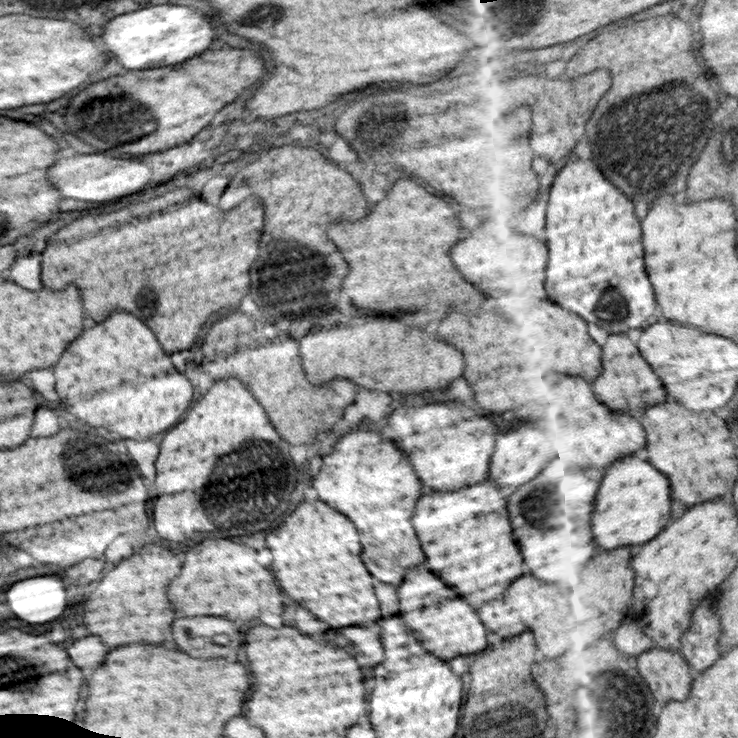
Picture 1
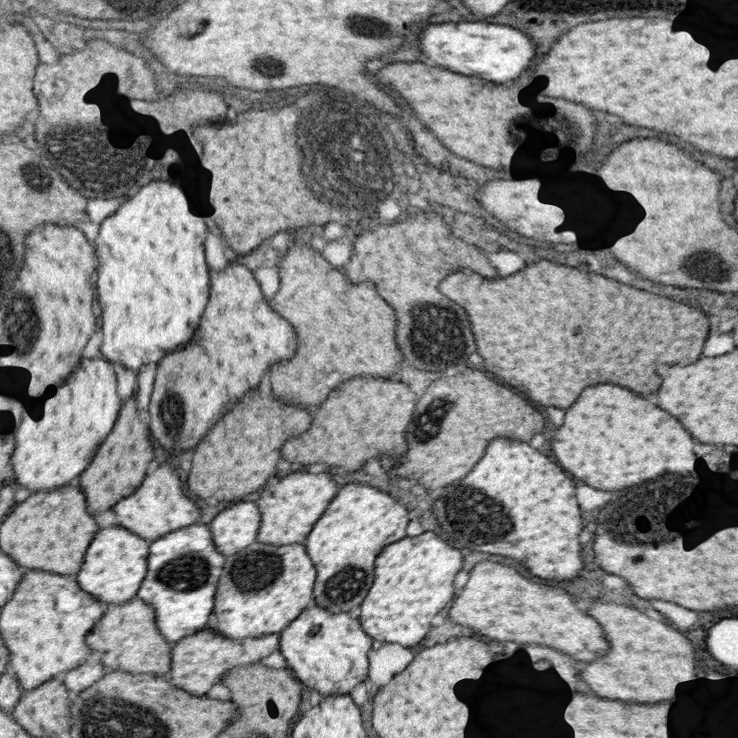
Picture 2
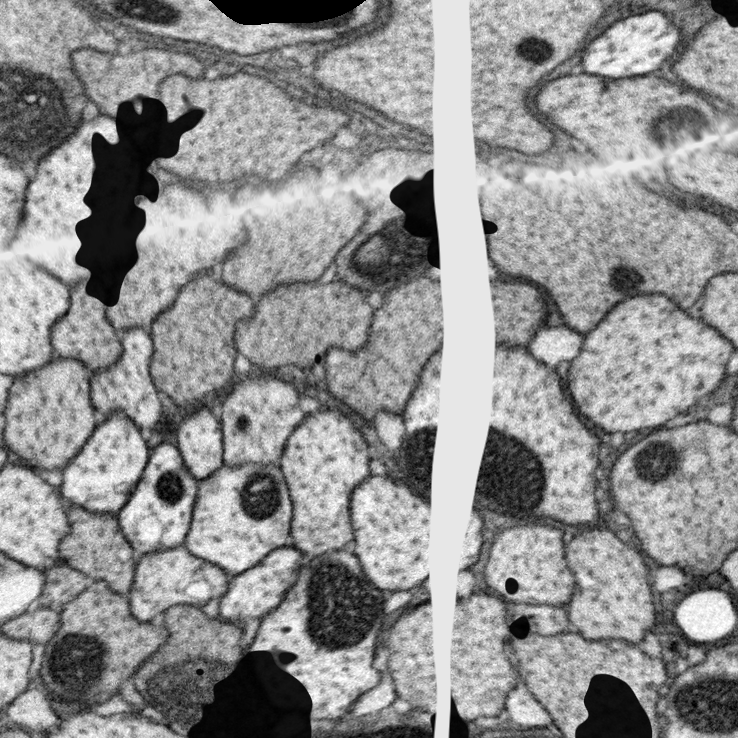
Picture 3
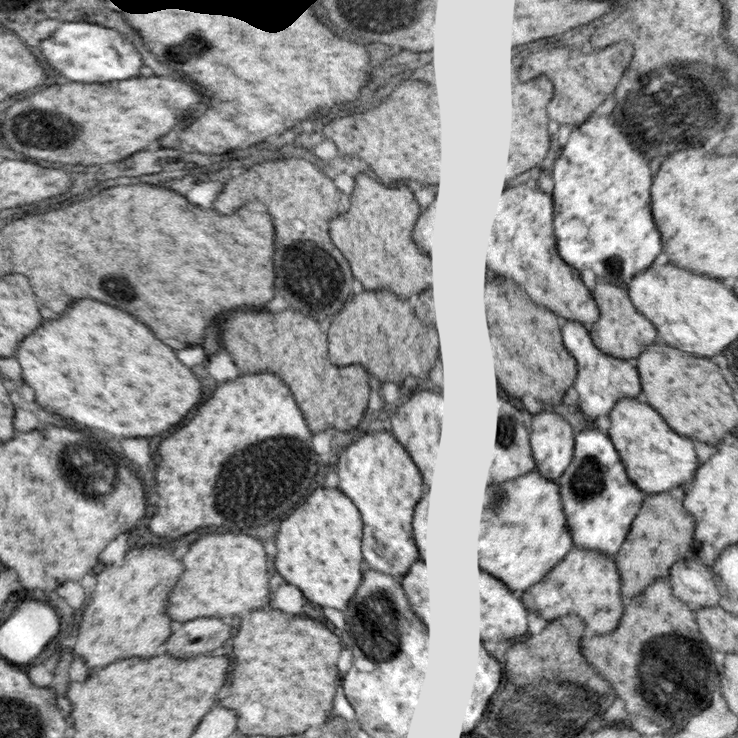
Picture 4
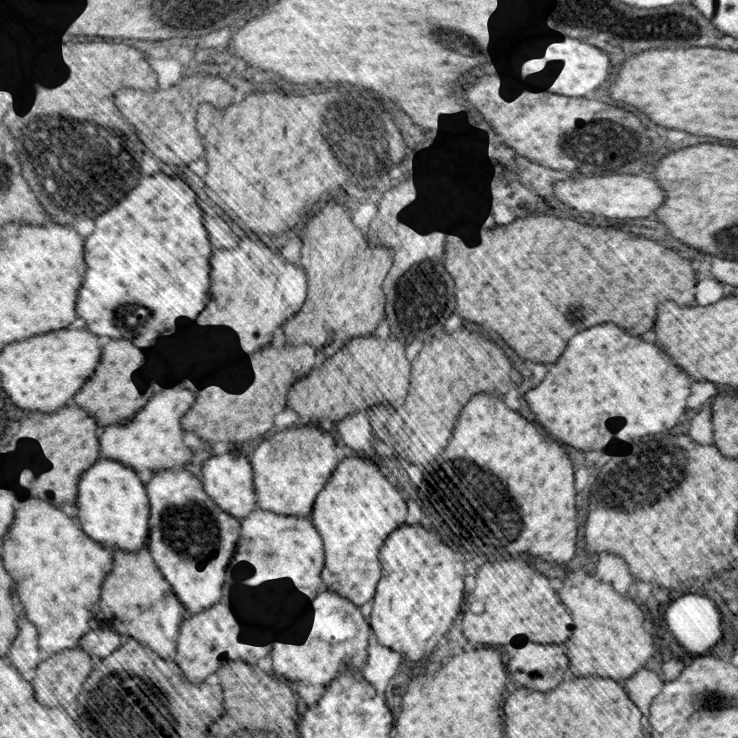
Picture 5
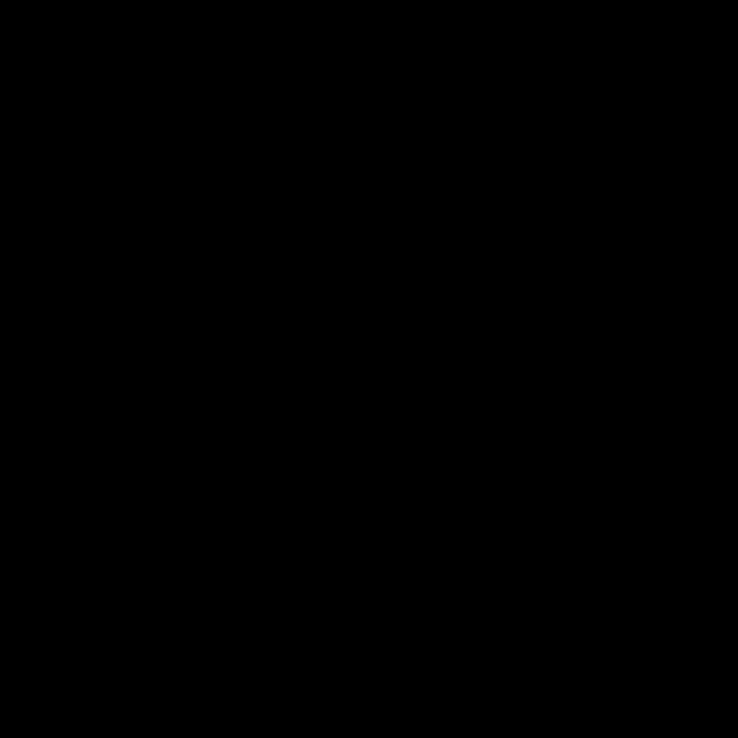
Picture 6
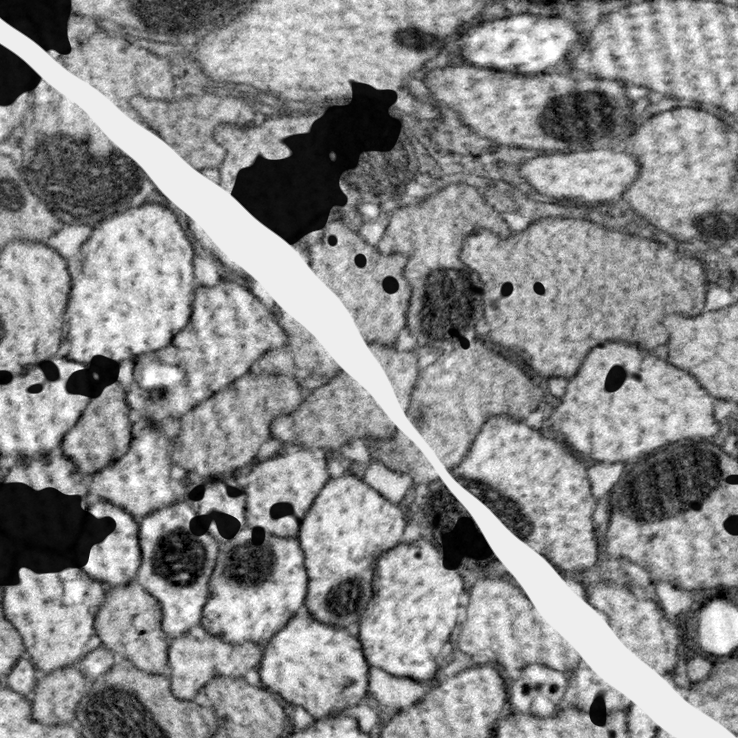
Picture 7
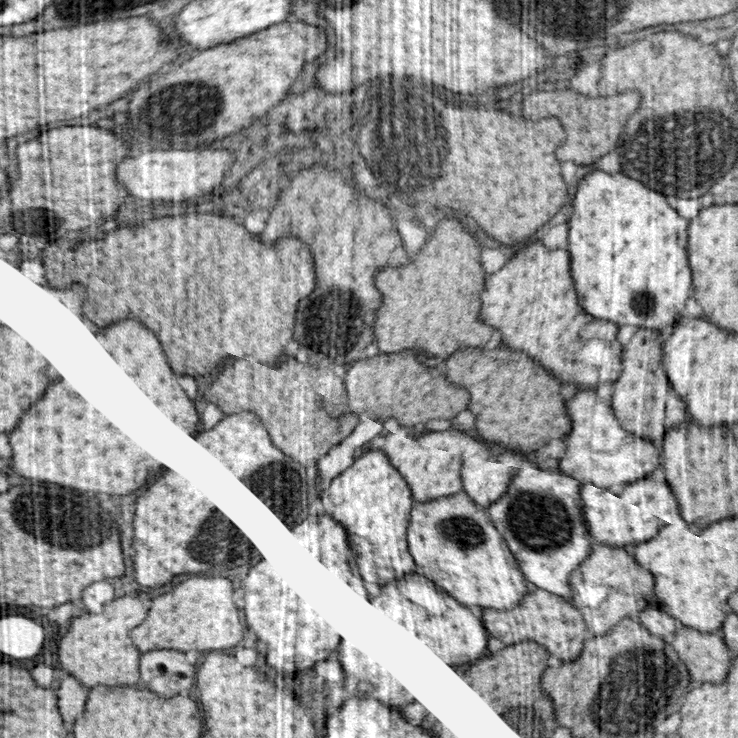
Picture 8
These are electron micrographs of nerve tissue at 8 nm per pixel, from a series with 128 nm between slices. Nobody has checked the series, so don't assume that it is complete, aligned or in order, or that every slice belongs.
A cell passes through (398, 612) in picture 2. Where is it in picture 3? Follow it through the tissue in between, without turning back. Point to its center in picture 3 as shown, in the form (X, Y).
(403, 537)

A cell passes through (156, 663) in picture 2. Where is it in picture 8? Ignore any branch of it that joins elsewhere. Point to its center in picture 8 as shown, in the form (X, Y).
(610, 587)

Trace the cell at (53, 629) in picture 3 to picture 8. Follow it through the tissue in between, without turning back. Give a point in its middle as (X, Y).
(703, 655)

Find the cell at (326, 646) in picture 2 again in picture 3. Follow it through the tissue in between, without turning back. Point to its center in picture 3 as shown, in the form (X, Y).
(255, 594)

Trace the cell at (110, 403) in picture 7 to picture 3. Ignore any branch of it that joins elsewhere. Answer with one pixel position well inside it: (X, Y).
(91, 335)

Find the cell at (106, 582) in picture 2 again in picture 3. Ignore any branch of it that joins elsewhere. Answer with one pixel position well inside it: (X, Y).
(105, 477)

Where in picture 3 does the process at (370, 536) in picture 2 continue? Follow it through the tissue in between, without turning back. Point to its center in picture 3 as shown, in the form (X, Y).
(328, 460)

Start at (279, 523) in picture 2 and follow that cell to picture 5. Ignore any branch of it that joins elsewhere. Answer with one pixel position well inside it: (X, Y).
(290, 470)

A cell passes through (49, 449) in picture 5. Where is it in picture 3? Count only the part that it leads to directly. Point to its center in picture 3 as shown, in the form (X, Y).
(51, 416)

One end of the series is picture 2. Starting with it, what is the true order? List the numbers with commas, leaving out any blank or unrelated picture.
2, 7, 8, 5, 1, 4, 3

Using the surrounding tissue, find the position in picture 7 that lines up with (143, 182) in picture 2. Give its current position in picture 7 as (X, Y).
(130, 214)

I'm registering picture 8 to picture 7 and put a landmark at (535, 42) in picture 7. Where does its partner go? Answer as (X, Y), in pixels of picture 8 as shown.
(242, 9)

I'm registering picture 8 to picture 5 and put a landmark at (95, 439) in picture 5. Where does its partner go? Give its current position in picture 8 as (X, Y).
(664, 443)

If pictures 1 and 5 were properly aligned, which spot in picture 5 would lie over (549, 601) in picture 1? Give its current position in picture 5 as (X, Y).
(194, 615)

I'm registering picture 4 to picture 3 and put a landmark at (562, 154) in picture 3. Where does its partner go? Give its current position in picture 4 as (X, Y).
(155, 153)

